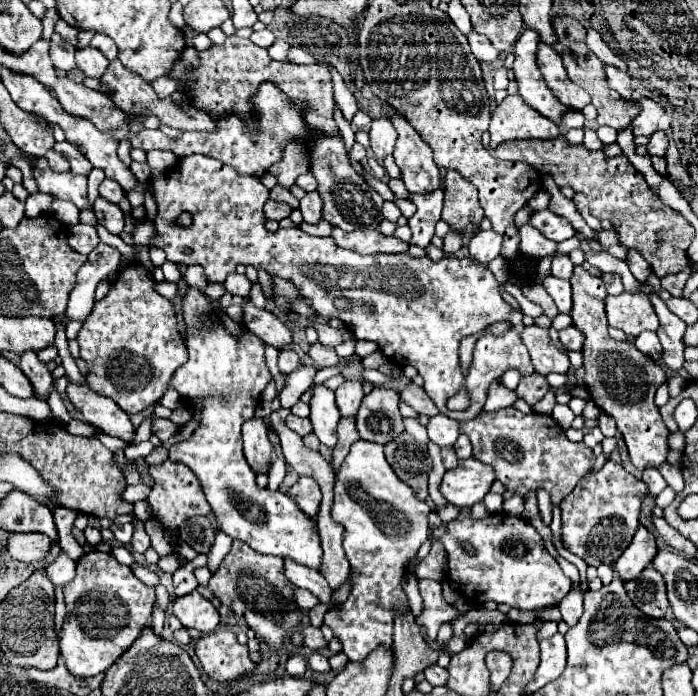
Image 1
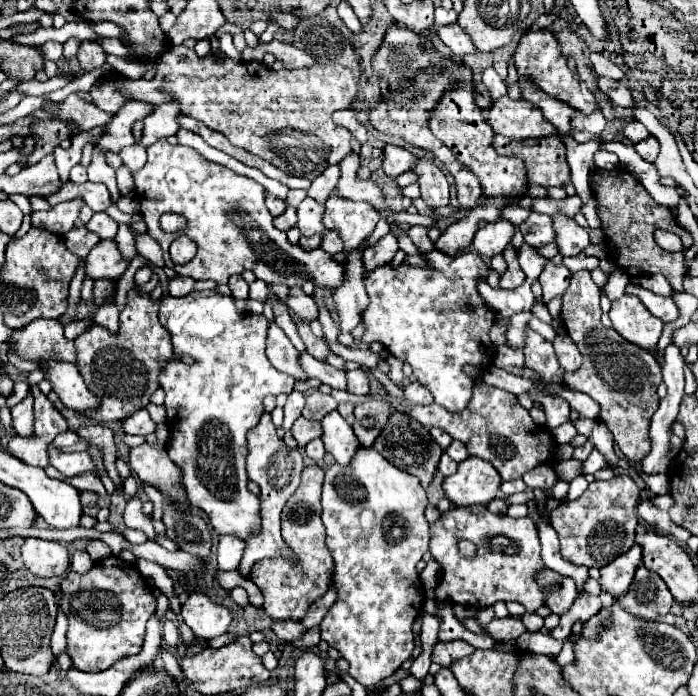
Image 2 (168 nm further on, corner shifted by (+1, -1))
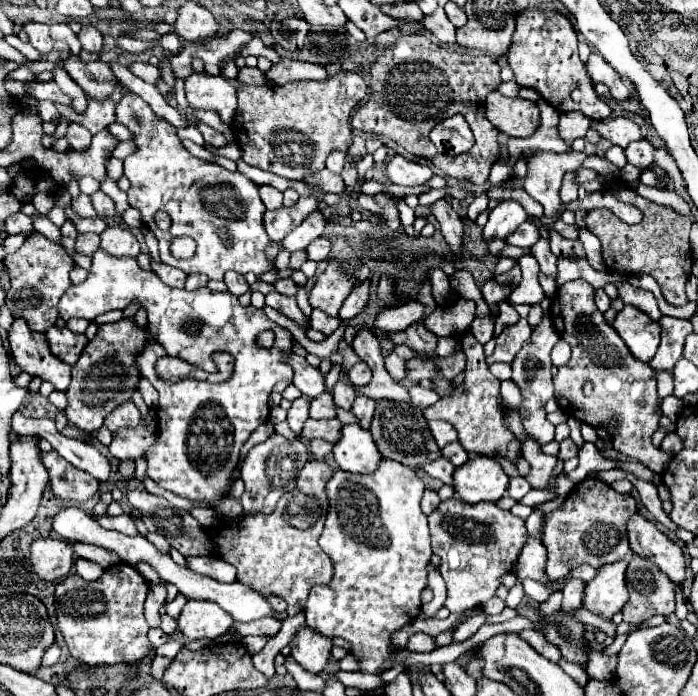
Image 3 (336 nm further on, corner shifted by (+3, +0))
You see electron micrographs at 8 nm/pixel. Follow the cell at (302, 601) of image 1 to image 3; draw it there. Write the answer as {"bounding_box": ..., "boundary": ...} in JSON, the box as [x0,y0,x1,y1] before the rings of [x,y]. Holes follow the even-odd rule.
{"bounding_box":[206,460,334,616],"boundary":[[[310,460],[300,470],[296,488],[280,498],[272,514],[242,514],[228,522],[216,522],[206,530],[214,552],[224,562],[236,566],[238,582],[252,586],[264,596],[274,594],[284,598],[288,602],[288,616],[304,610],[304,602],[314,584],[328,584],[332,578],[332,560],[318,546],[328,514],[324,486],[332,474],[334,470],[324,460]]]}

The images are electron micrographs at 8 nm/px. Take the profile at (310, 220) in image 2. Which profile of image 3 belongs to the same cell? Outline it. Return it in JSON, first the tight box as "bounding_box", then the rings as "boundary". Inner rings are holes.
{"bounding_box":[280,210,326,252],"boundary":[[[316,210],[316,212],[312,212],[294,232],[290,232],[290,234],[280,242],[280,246],[286,248],[288,252],[304,250],[312,240],[316,240],[316,238],[322,236],[324,226],[326,226],[326,220],[324,220],[322,212]]]}

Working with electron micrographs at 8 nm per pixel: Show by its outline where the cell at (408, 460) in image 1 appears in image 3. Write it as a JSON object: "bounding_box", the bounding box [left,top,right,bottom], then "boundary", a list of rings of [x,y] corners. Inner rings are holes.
{"bounding_box":[370,400,442,468],"boundary":[[[378,400],[370,432],[372,432],[372,436],[374,436],[374,440],[376,440],[376,444],[378,444],[384,458],[402,462],[406,466],[418,468],[424,462],[432,462],[432,460],[442,456],[440,448],[436,446],[430,430],[428,430],[428,422],[422,416],[422,412],[414,406],[404,406],[404,402]]]}

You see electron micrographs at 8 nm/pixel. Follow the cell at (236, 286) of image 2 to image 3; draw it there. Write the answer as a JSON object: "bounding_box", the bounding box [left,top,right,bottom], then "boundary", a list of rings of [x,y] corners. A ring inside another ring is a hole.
{"bounding_box":[224,270,250,296],"boundary":[[[232,270],[228,274],[224,274],[224,282],[228,286],[228,292],[234,294],[234,296],[240,296],[240,294],[244,294],[244,292],[250,290],[246,278],[242,274],[238,274],[238,272],[232,272]]]}

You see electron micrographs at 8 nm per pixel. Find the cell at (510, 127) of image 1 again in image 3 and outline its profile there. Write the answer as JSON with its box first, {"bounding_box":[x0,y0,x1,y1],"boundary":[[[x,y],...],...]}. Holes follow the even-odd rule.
{"bounding_box":[486,90,540,138],"boundary":[[[498,90],[486,96],[486,118],[512,138],[528,138],[540,126],[540,112],[534,102],[502,96]]]}

